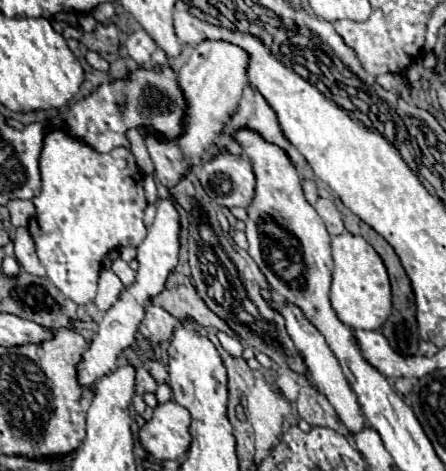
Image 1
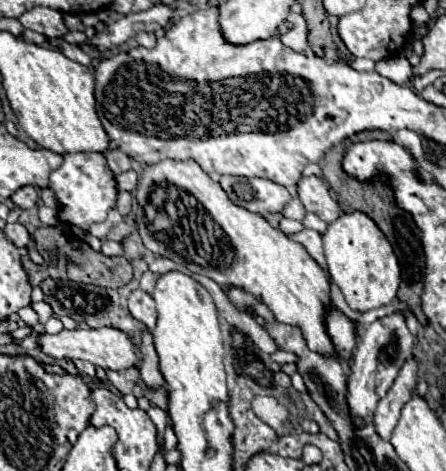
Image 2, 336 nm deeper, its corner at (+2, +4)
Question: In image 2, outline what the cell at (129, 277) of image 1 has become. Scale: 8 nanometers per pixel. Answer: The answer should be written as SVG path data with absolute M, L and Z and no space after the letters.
M104 240L104 242L102 242L102 254L104 254L104 256L122 256L122 254L124 254L124 246L122 246L120 242Z

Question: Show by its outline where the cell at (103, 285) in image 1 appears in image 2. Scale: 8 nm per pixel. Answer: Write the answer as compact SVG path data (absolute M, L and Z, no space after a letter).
M134 290L132 294L130 294L130 298L128 298L128 310L130 310L130 314L138 320L138 322L142 322L150 332L154 330L154 326L156 326L156 306L154 306L154 298L148 294L148 292L144 292L144 290Z

